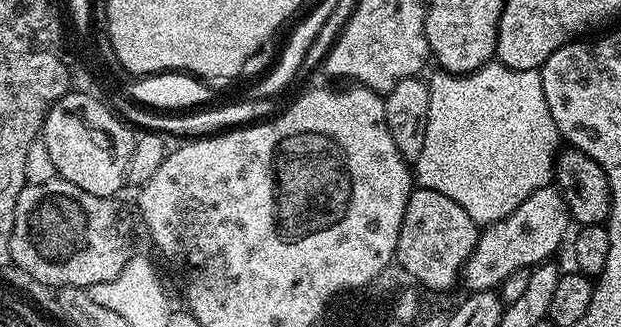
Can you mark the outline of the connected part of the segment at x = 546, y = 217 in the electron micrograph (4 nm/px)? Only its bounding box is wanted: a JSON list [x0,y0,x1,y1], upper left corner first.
[464,184,572,291]

